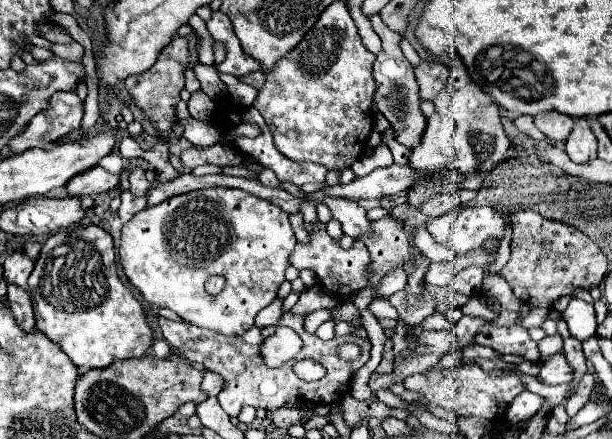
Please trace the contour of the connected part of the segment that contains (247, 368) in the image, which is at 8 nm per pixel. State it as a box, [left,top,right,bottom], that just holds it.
[159,313,371,415]

